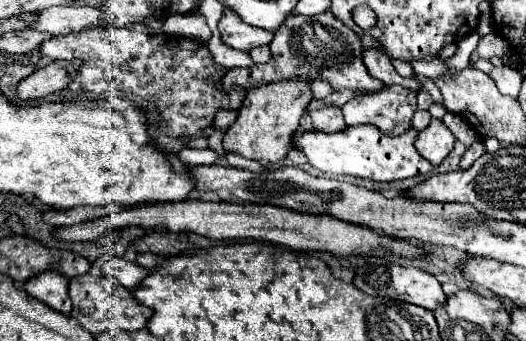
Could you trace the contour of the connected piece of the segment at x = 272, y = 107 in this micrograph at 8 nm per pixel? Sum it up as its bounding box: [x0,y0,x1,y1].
[224,77,312,163]

